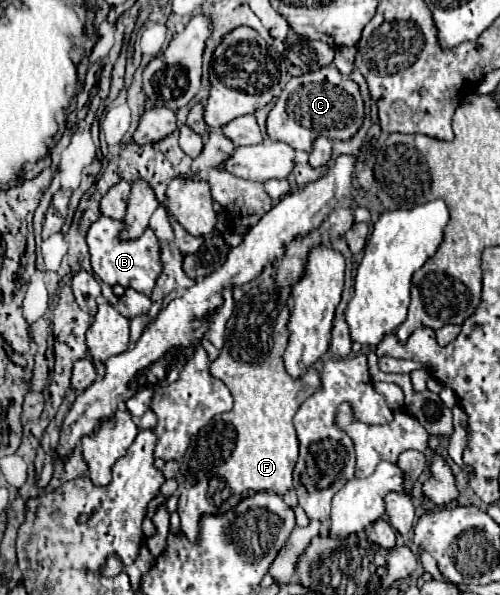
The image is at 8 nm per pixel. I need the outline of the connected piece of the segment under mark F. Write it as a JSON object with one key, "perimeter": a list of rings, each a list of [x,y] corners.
{"perimeter":[[[250,287],[242,295],[242,299],[234,307],[234,315],[226,323],[224,347],[216,361],[210,363],[210,373],[226,383],[234,397],[234,407],[228,413],[216,415],[208,427],[198,433],[198,447],[188,457],[184,455],[180,463],[180,499],[178,499],[178,515],[184,533],[190,539],[198,537],[198,523],[202,513],[224,513],[232,509],[240,499],[250,497],[258,491],[272,491],[276,495],[284,495],[292,487],[292,471],[298,459],[298,439],[292,427],[292,417],[296,415],[300,403],[314,395],[320,387],[320,379],[316,379],[316,371],[308,369],[300,379],[292,379],[284,369],[284,349],[288,343],[288,317],[290,309],[280,299],[274,289]]]}

